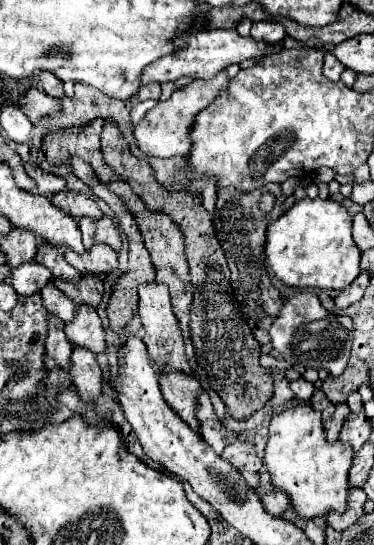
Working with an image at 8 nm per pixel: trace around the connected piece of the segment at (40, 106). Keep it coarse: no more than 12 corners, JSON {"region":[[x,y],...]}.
{"region":[[30,88],[22,110],[36,122],[60,112],[56,98]]}

